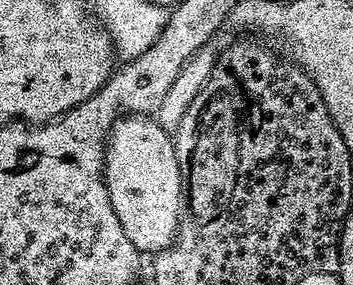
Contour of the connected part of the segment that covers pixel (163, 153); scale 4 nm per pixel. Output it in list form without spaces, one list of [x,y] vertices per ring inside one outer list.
[[[123,118],[114,125],[106,142],[104,179],[124,234],[136,246],[139,253],[157,254],[166,251],[175,243],[180,217],[184,212],[184,168],[178,165],[178,152],[170,141],[171,133],[154,118]]]

